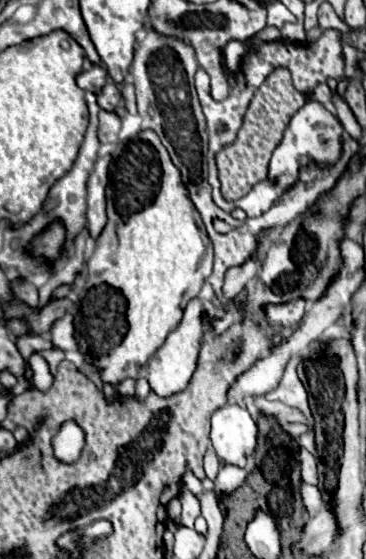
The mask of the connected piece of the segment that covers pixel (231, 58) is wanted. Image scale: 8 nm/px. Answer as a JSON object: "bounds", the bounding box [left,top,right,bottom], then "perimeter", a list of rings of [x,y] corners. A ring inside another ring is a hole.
{"bounds":[225,40,245,86],"perimeter":[[[231,40],[231,44],[227,44],[227,48],[225,48],[227,66],[229,66],[229,70],[231,70],[231,78],[229,78],[231,86],[235,84],[235,72],[237,72],[237,68],[239,68],[239,62],[243,60],[243,56],[245,56],[245,44],[239,42],[239,40]]]}

